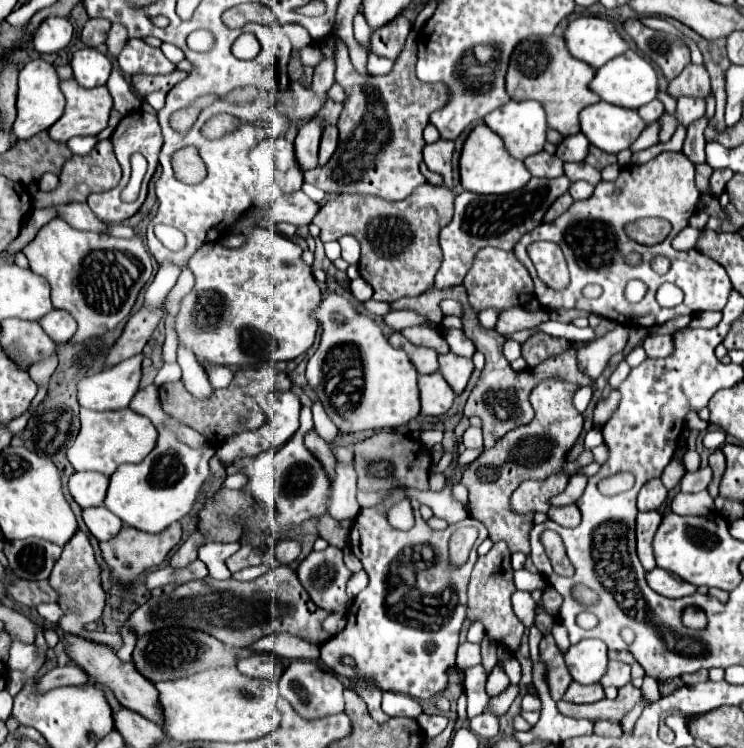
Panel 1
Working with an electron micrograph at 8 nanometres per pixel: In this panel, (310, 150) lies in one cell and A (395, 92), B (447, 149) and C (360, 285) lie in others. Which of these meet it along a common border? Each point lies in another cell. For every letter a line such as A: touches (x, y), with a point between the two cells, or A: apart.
A: touches (310, 168)
B: apart
C: apart

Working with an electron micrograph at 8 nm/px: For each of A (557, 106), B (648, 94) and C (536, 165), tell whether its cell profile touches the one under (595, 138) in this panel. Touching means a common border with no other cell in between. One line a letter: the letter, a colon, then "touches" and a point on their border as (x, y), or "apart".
A: touches (581, 111)
B: touches (618, 106)
C: apart

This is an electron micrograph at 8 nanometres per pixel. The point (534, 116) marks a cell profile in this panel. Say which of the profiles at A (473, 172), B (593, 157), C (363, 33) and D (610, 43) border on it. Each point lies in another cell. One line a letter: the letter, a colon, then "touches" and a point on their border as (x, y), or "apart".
A: touches (502, 141)
B: apart
C: apart
D: apart

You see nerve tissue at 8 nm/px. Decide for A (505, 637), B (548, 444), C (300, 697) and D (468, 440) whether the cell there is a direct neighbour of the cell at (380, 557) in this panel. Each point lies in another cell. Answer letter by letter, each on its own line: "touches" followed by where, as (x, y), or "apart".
A: touches (467, 588)
B: touches (481, 522)
C: touches (332, 672)
D: apart

